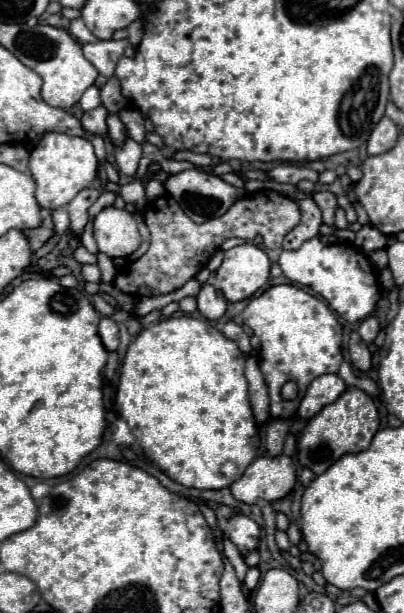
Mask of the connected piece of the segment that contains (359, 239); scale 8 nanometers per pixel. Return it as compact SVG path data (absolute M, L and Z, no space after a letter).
M362 225L360 231L356 233L354 245L364 253L370 253L370 251L376 251L376 249L386 249L386 235L382 235L372 225Z

